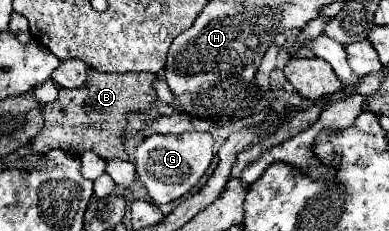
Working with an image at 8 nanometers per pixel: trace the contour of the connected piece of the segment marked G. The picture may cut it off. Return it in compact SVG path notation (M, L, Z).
M181 133L181 135L153 135L145 137L141 145L135 149L135 165L137 177L149 191L153 203L171 203L183 195L187 195L197 181L205 175L213 157L213 139L211 133Z

